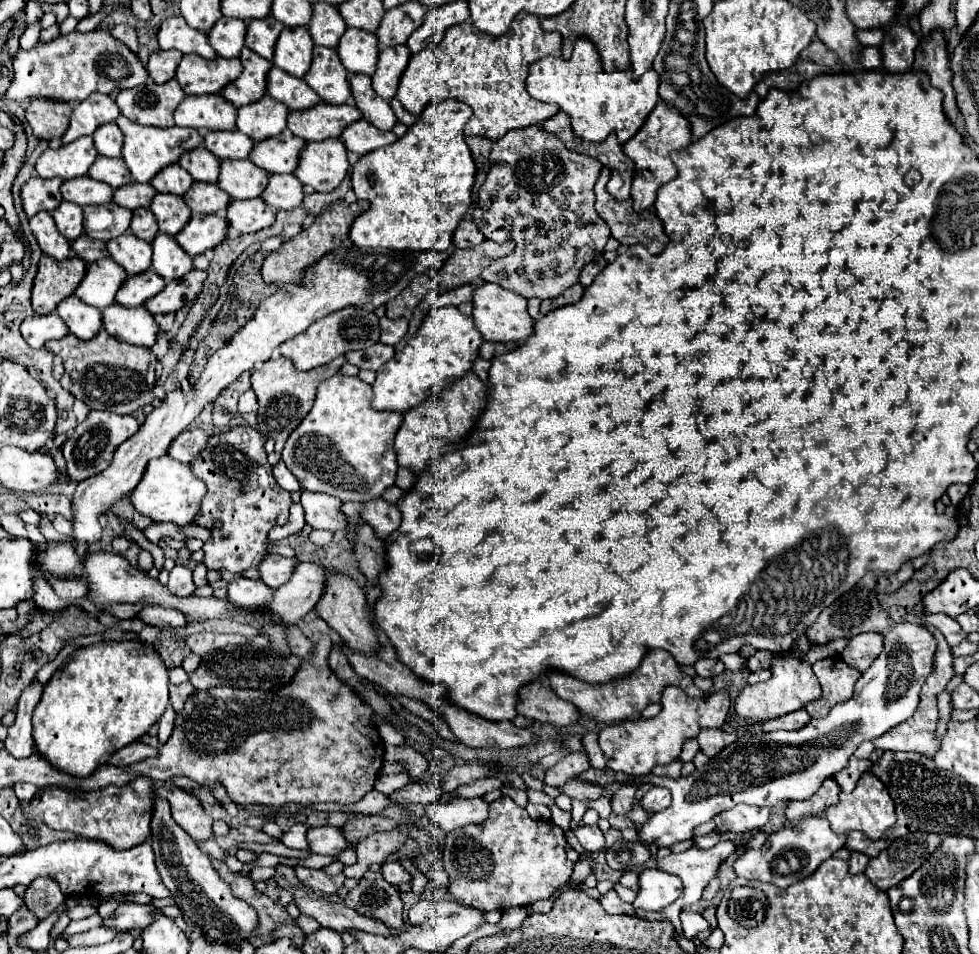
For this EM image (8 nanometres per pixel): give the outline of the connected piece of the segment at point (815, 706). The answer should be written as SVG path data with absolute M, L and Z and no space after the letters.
M838 655L816 661L812 669L822 685L822 697L810 701L804 709L810 713L810 717L824 717L834 705L852 697L860 671L846 665Z

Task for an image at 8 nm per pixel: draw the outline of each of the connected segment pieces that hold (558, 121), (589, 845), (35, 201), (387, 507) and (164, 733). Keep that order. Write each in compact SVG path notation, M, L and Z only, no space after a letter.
M560 111L560 113L556 113L554 117L550 117L548 121L544 121L544 123L542 123L542 131L544 131L544 133L550 133L550 135L554 135L554 137L558 137L558 139L562 139L564 145L570 147L570 149L576 149L576 143L582 143L582 139L578 139L578 137L574 135L574 131L572 131L572 127L570 127L568 113L564 113L564 111Z
M578 825L574 829L574 835L578 837L578 841L582 843L584 851L588 851L588 853L596 853L596 851L604 849L604 833L600 831L600 827Z
M32 177L24 187L22 187L22 205L28 217L34 217L40 211L52 213L64 199L60 193L62 179L42 179L42 177Z
M374 499L364 503L364 509L360 515L374 529L374 535L382 541L386 541L402 521L400 509L392 503L386 503L384 499Z
M172 707L166 709L166 713L162 715L160 719L160 733L158 733L158 739L160 743L166 743L168 737L172 735L172 729L174 729L174 721L176 721L176 711Z

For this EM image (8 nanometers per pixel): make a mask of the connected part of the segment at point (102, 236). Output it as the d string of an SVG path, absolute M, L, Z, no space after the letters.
M112 205L112 213L114 213L114 225L108 231L90 231L90 229L86 229L86 233L92 239L100 239L100 241L110 241L110 239L116 239L116 237L124 235L128 231L128 227L130 227L132 211L122 209L118 205Z

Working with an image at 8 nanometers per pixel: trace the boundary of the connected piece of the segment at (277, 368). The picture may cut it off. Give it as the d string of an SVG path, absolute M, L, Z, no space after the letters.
M342 355L342 357L336 357L330 365L324 365L322 369L298 371L290 359L278 357L278 359L270 359L270 361L262 363L262 367L252 373L252 389L256 391L258 405L260 405L258 427L260 427L260 431L266 431L266 435L276 441L278 455L282 453L284 443L286 443L288 435L292 433L292 429L298 427L302 423L302 419L308 415L308 411L312 409L318 385L322 381L326 381L328 377L336 375L344 363L346 363L346 357Z

